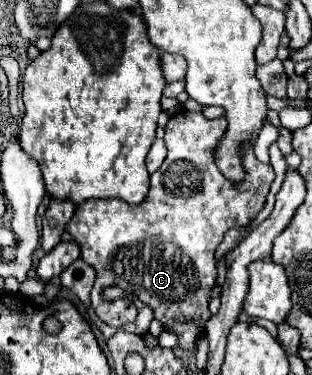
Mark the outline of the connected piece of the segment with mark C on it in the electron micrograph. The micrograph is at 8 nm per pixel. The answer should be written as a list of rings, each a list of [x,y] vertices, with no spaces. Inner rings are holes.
[[[180,110],[176,112],[168,124],[164,142],[168,148],[168,156],[164,164],[152,174],[150,194],[140,206],[130,206],[118,198],[106,200],[88,200],[80,204],[74,212],[74,218],[68,224],[68,232],[78,242],[82,260],[96,270],[96,282],[92,288],[92,308],[96,310],[98,318],[106,322],[104,302],[100,292],[106,286],[120,286],[126,292],[136,294],[144,304],[154,310],[154,318],[172,334],[178,336],[178,346],[186,352],[196,352],[196,342],[204,334],[206,320],[210,320],[210,292],[216,286],[216,260],[214,252],[218,244],[224,240],[224,234],[230,228],[248,226],[256,214],[262,210],[270,184],[274,180],[274,170],[270,164],[262,164],[252,150],[250,142],[242,144],[242,166],[246,170],[246,178],[242,182],[228,180],[214,162],[214,152],[224,132],[228,128],[226,118],[208,120],[200,112]],[[146,244],[174,244],[174,248],[146,248]]]

